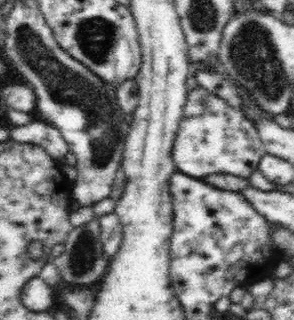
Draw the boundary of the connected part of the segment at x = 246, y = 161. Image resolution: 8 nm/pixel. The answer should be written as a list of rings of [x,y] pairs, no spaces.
[[[201,86],[188,93],[172,150],[177,171],[199,181],[207,178],[207,174],[219,173],[229,173],[248,180],[265,153],[255,123],[243,112],[233,109],[225,99]]]

